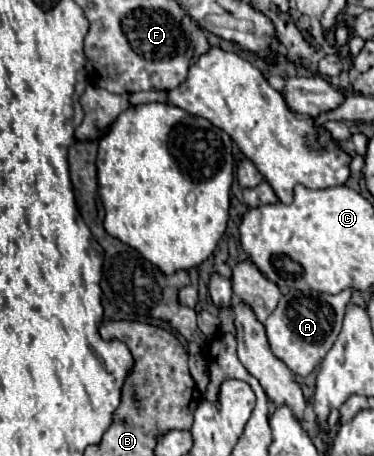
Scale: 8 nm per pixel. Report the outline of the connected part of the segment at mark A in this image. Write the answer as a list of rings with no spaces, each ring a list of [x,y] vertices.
[[[350,288],[334,296],[300,290],[290,290],[286,296],[282,296],[276,310],[264,322],[274,356],[280,358],[294,374],[308,376],[328,354],[330,346],[336,342],[342,330],[342,320],[350,296],[352,296]]]

